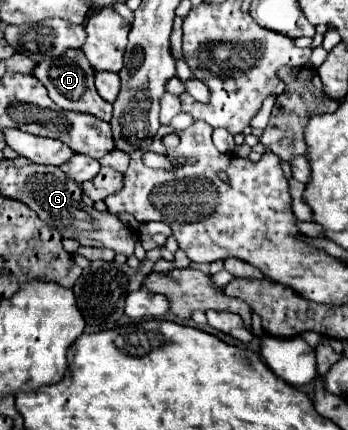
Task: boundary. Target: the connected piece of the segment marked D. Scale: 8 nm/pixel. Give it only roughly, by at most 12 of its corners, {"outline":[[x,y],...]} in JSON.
{"outline":[[81,50],[41,60],[33,76],[61,110],[105,122],[113,106],[95,90]]}

